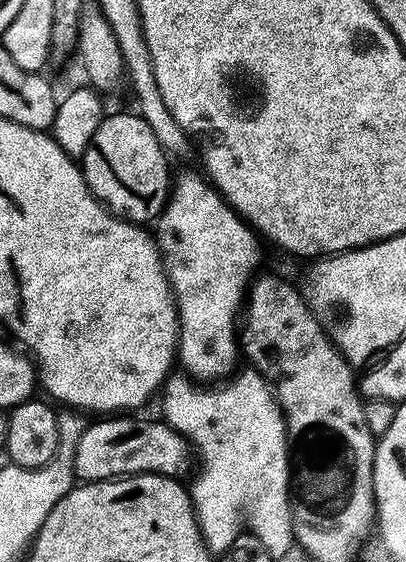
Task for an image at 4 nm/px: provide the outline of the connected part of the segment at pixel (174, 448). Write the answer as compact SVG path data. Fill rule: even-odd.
M100 417L97 423L87 424L74 453L77 480L101 483L103 479L119 479L125 475L183 476L188 462L194 459L188 440L167 421L132 418L136 417Z

